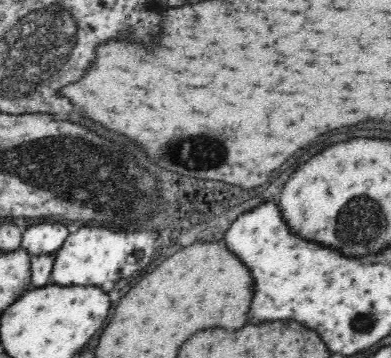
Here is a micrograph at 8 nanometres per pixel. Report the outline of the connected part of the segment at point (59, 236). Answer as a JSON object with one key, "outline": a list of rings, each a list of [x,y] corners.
{"outline":[[[35,224],[23,232],[23,248],[31,254],[51,254],[58,251],[69,236],[67,226],[63,224]]]}

